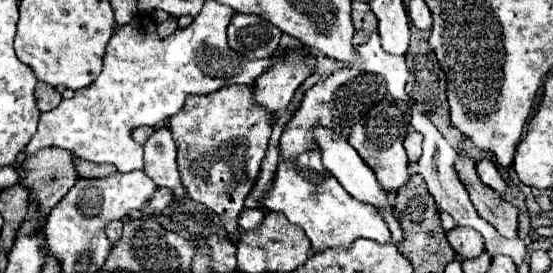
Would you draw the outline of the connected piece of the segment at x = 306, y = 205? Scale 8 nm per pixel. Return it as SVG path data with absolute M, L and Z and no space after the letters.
M317 148L303 152L303 156L297 156L295 160L279 162L271 186L265 190L265 198L261 198L261 206L273 212L281 210L289 222L301 226L315 250L337 246L345 248L357 238L369 238L377 244L391 240L391 232L383 216L375 212L371 204L363 204L347 194L347 190L323 168L321 152Z

